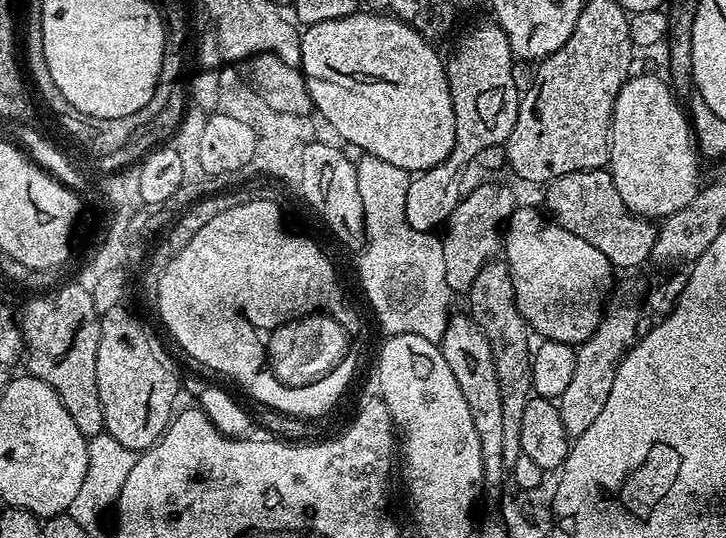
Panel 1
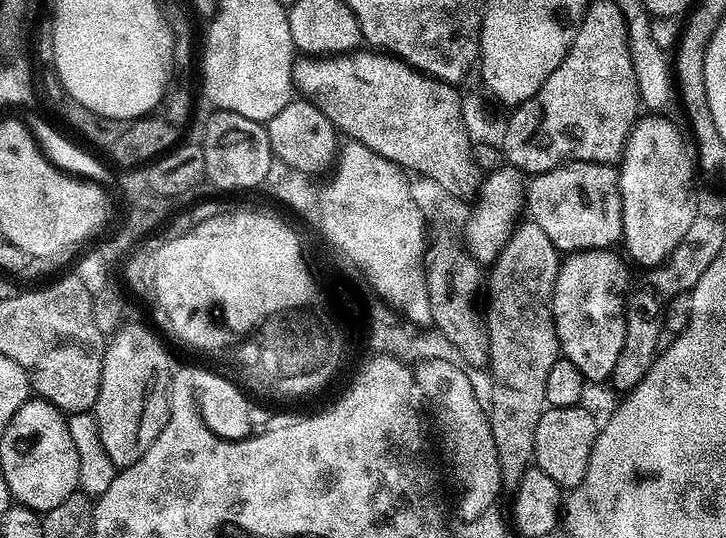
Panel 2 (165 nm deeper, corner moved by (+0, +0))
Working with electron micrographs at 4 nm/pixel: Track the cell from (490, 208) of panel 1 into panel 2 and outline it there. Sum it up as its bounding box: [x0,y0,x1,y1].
[466,163,527,265]

